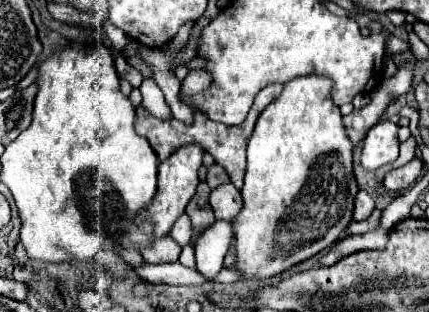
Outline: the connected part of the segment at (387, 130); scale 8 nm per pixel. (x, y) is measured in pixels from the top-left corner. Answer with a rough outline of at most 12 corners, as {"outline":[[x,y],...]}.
{"outline":[[381,120],[365,138],[361,164],[367,170],[399,154],[399,124]]}

